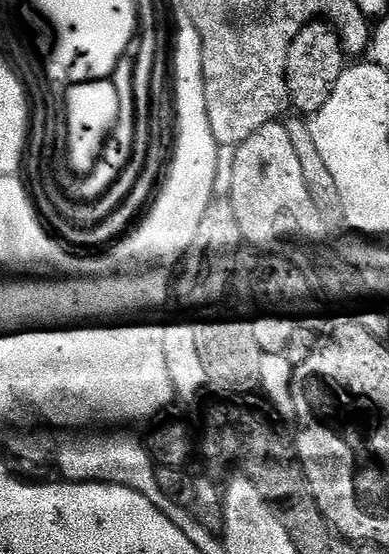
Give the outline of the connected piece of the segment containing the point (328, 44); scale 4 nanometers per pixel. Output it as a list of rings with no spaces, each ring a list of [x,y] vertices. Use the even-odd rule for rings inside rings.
[[[314,20],[304,26],[288,49],[285,59],[285,79],[290,104],[295,105],[300,114],[310,115],[325,107],[325,99],[333,91],[337,79],[345,68],[345,54],[338,32],[326,20]]]

